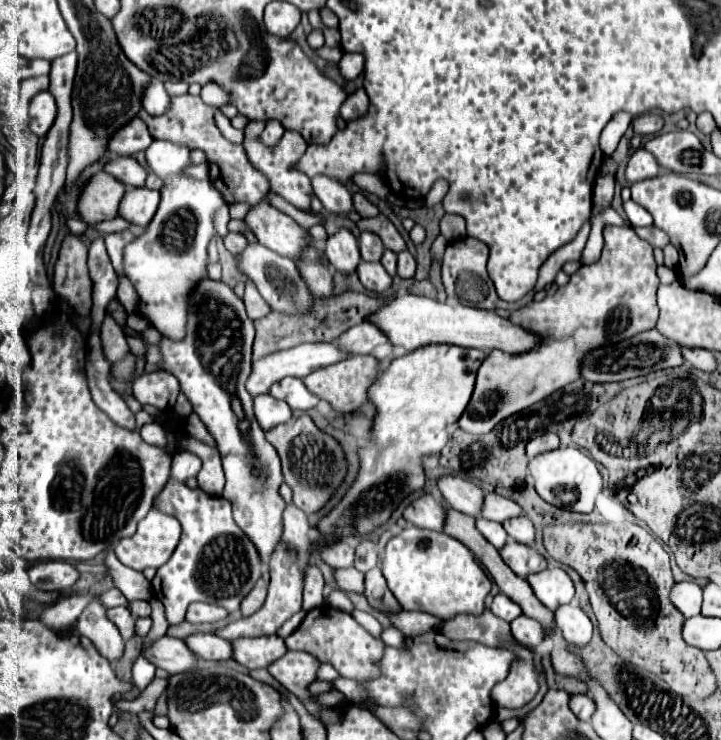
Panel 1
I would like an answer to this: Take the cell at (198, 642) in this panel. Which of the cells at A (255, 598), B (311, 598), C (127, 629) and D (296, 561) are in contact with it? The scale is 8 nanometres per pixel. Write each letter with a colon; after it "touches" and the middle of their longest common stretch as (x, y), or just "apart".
A: apart
B: apart
C: apart
D: touches (220, 636)

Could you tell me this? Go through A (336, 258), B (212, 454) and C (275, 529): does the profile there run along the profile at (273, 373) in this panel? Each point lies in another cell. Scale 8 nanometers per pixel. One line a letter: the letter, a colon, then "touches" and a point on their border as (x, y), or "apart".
A: apart
B: apart
C: touches (246, 379)

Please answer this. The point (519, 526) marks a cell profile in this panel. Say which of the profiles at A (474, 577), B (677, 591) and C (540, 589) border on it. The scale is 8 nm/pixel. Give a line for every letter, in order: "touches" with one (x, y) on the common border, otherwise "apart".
A: apart
B: apart
C: apart

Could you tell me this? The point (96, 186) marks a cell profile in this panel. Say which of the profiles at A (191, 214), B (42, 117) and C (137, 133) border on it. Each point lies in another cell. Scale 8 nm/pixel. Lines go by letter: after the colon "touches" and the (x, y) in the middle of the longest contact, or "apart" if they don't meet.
A: apart
B: apart
C: apart

